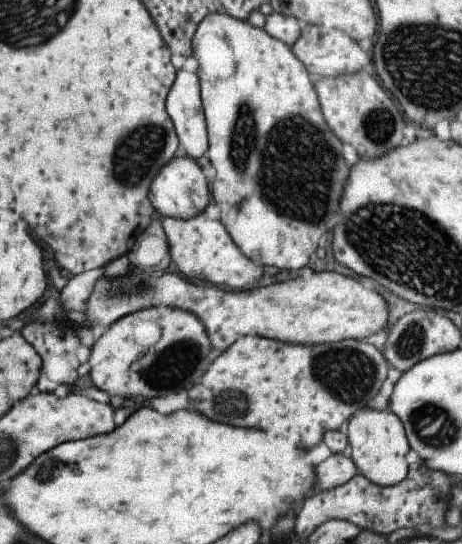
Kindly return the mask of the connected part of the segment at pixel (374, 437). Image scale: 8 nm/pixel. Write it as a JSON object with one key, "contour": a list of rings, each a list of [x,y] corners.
{"contour":[[[366,406],[360,409],[356,415],[350,417],[348,421],[347,441],[348,457],[357,467],[357,473],[373,482],[378,487],[392,487],[400,484],[408,476],[406,469],[406,453],[408,453],[409,443],[404,437],[405,427],[396,415],[387,409],[376,411]]]}

